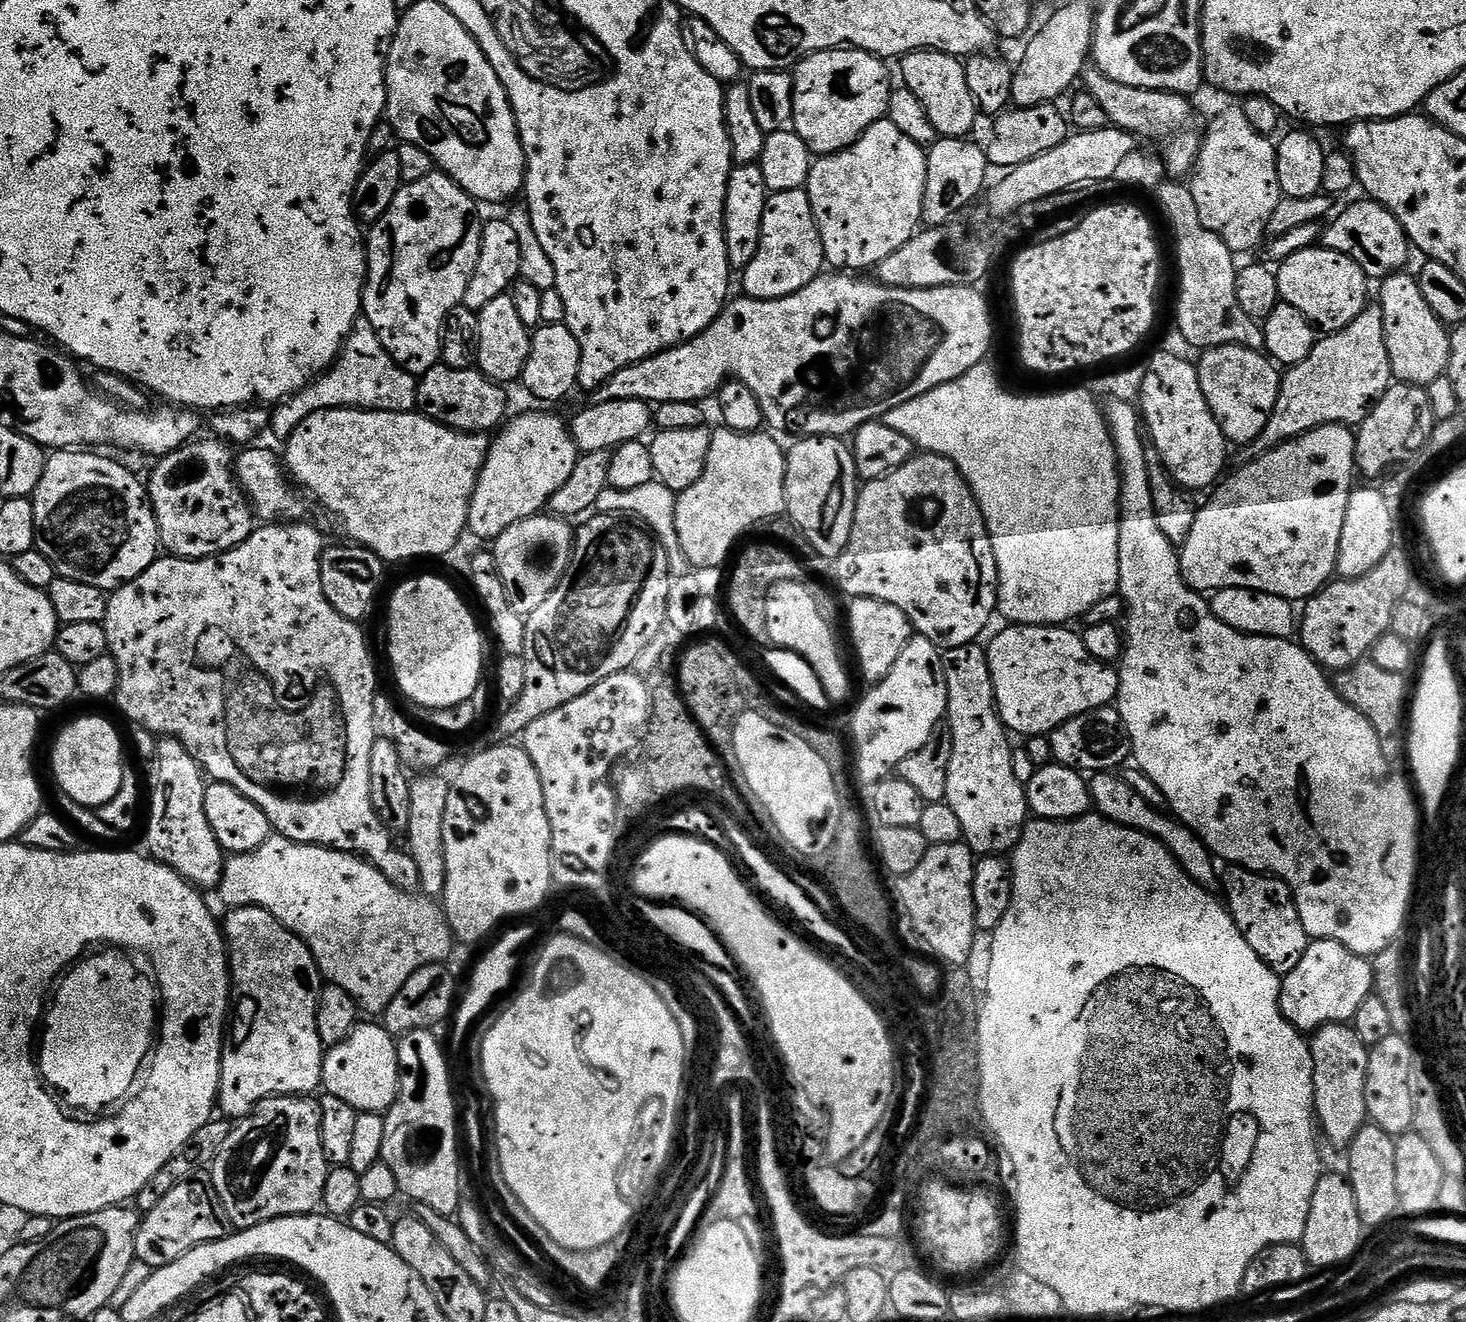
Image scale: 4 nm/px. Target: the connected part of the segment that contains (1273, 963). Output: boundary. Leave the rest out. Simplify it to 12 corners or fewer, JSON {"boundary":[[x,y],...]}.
{"boundary":[[1232,866],[1222,896],[1272,972],[1310,938],[1288,884]]}

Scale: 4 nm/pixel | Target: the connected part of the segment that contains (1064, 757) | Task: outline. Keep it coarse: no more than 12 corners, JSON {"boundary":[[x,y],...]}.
{"boundary":[[1114,706],[1050,733],[1053,761],[1081,774],[1112,772],[1132,755]]}

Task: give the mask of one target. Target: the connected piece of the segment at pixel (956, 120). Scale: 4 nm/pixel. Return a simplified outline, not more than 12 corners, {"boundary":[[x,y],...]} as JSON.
{"boundary":[[912,52],[903,87],[934,130],[964,138],[978,109],[957,57]]}

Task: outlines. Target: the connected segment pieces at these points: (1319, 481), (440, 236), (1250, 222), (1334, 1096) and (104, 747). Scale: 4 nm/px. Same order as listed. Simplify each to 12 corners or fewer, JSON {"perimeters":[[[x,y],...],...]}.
{"perimeters":[[[1356,432],[1257,455],[1199,505],[1189,588],[1307,602],[1337,575]],[[401,184],[366,232],[363,319],[419,378],[464,303],[477,201]],[[1241,105],[1205,129],[1188,185],[1202,226],[1257,249],[1283,197],[1275,143]],[[1348,1024],[1311,1033],[1315,1117],[1340,1150],[1369,1123],[1369,1049]],[[100,716],[66,725],[52,748],[59,791],[98,810],[125,763]]]}

